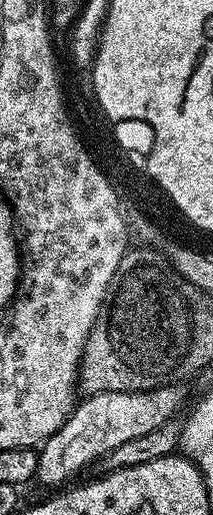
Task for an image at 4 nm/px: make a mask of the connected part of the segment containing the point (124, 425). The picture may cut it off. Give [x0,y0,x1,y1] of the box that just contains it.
[37,384,186,490]

